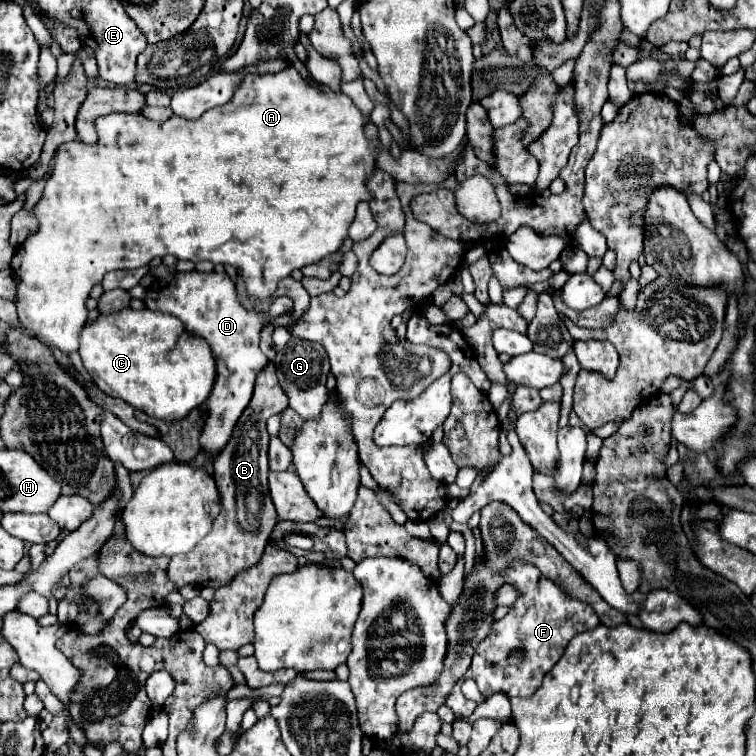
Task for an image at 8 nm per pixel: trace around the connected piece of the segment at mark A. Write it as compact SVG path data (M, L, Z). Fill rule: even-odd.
M288 67L286 71L280 71L280 73L274 73L274 75L250 75L250 77L246 77L244 83L242 83L242 87L234 93L234 99L232 99L230 103L206 111L206 113L204 113L200 119L196 119L196 121L188 121L188 119L182 119L182 117L178 117L178 115L170 117L170 119L164 121L164 123L150 121L150 119L146 119L144 115L128 115L128 113L110 113L110 115L106 115L106 117L100 117L100 119L96 121L96 131L98 131L98 137L100 137L98 145L92 145L92 147L90 147L90 145L86 145L86 143L72 141L72 143L64 143L64 145L56 151L56 167L54 167L54 173L52 173L52 177L46 181L46 189L44 189L44 195L42 195L40 203L34 207L36 217L38 217L38 221L40 221L40 231L38 231L36 235L30 235L30 237L16 249L16 255L12 257L12 269L14 269L14 273L16 273L18 279L20 279L20 285L18 285L18 305L16 305L16 307L18 307L18 315L20 315L22 325L24 325L26 329L34 331L36 337L38 337L44 345L56 345L56 347L58 347L62 353L66 353L66 355L72 353L72 351L78 351L78 335L80 335L80 331L82 331L82 327L84 327L84 321L86 321L86 315L88 315L88 311L86 311L86 299L88 299L88 295L90 295L90 289L92 289L96 283L100 283L102 277L104 277L108 271L116 271L116 269L138 269L138 267L148 265L154 257L164 257L164 255L174 255L174 257L178 257L178 259L188 259L188 261L192 261L192 263L198 263L198 261L204 261L204 259L206 259L206 261L212 261L212 263L230 263L230 265L234 265L234 267L244 275L246 285L248 285L248 293L252 295L252 299L256 301L256 305L258 305L260 301L264 301L264 299L270 299L272 293L274 293L276 287L278 287L278 281L284 279L286 275L290 275L294 269L302 269L304 265L318 263L322 257L326 257L326 255L330 255L330 253L336 253L336 251L342 247L344 239L348 237L348 227L350 227L350 223L354 221L356 205L358 205L360 201L370 201L370 199L372 199L372 195L370 195L368 189L366 189L366 179L376 171L376 157L374 157L374 153L376 153L378 143L376 143L376 141L370 141L370 139L364 135L364 125L366 125L366 117L360 113L360 109L354 105L354 101L352 101L348 95L344 95L342 91L332 91L332 89L326 87L326 85L320 85L320 87L310 85L294 67Z

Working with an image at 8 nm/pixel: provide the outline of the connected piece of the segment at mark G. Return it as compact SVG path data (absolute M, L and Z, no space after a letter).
M290 339L274 357L276 373L280 379L282 389L290 397L290 407L306 421L316 419L326 403L328 389L326 389L326 377L330 371L328 355L320 343L304 341L304 339Z

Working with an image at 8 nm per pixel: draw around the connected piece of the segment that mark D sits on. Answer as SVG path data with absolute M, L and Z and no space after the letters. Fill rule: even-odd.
M190 271L190 273L172 273L166 279L154 281L146 289L144 305L146 309L152 309L152 311L176 315L186 327L190 327L192 333L204 337L212 347L216 367L218 367L218 377L216 377L212 395L206 401L210 415L206 419L200 445L204 447L204 451L214 455L228 443L234 423L238 421L238 417L242 415L242 411L248 407L252 399L256 375L268 363L266 355L258 347L260 331L266 325L266 317L272 319L274 315L284 315L292 307L292 303L286 297L276 297L268 311L244 309L236 297L236 285L226 275L226 271L222 273Z

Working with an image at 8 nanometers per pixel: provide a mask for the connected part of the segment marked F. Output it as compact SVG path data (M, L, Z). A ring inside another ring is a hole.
M510 563L506 583L516 585L522 595L512 605L512 611L494 623L494 633L478 643L472 665L462 681L474 679L484 697L498 691L506 691L510 697L530 697L542 685L544 675L564 655L570 639L582 631L594 629L600 621L588 603L570 597L556 583L540 575L534 565Z

